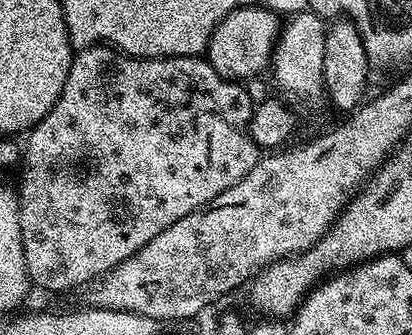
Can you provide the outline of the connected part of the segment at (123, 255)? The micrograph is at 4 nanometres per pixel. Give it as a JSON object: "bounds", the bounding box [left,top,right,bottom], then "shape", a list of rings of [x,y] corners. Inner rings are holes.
{"bounds":[18,42,262,292],"shape":[[[103,42],[92,44],[88,48],[79,49],[73,55],[70,74],[66,78],[66,86],[62,86],[62,94],[58,102],[46,114],[44,120],[38,121],[27,133],[22,144],[22,165],[24,173],[20,176],[18,199],[20,202],[20,229],[22,230],[22,246],[28,267],[28,279],[33,285],[45,288],[48,292],[68,292],[71,288],[83,289],[100,279],[104,273],[118,266],[133,256],[150,238],[162,234],[166,226],[174,226],[178,218],[186,218],[199,208],[205,208],[218,194],[230,190],[262,158],[262,148],[252,140],[249,132],[254,99],[247,92],[243,83],[235,80],[224,80],[208,64],[207,59],[200,56],[127,56]],[[79,164],[88,164],[88,172],[72,172]]]}

